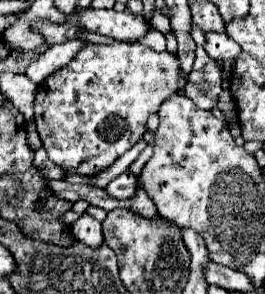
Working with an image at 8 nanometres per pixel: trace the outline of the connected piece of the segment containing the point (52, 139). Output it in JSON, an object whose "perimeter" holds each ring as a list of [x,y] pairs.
{"perimeter":[[[113,41],[111,45],[87,45],[69,65],[49,75],[39,87],[35,97],[35,127],[43,141],[49,159],[77,175],[93,175],[93,171],[107,169],[127,149],[131,149],[145,133],[145,123],[151,113],[157,113],[161,103],[171,95],[183,93],[187,77],[181,73],[179,57],[169,51],[153,51],[139,43]]]}

